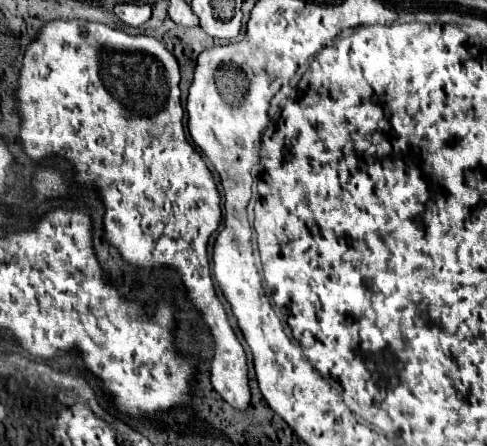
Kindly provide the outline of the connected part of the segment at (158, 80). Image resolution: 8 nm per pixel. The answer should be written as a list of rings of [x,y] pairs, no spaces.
[[[54,20],[38,32],[24,56],[16,96],[22,114],[20,138],[24,152],[32,160],[40,162],[50,154],[62,154],[76,166],[78,176],[74,182],[80,188],[100,190],[106,204],[106,238],[122,252],[124,260],[136,268],[170,266],[180,274],[192,304],[202,312],[214,336],[216,352],[210,366],[212,386],[230,406],[248,410],[250,386],[246,352],[216,298],[206,254],[208,238],[222,218],[220,196],[212,172],[184,134],[184,110],[180,106],[178,82],[178,62],[156,38],[131,36],[100,22]]]

